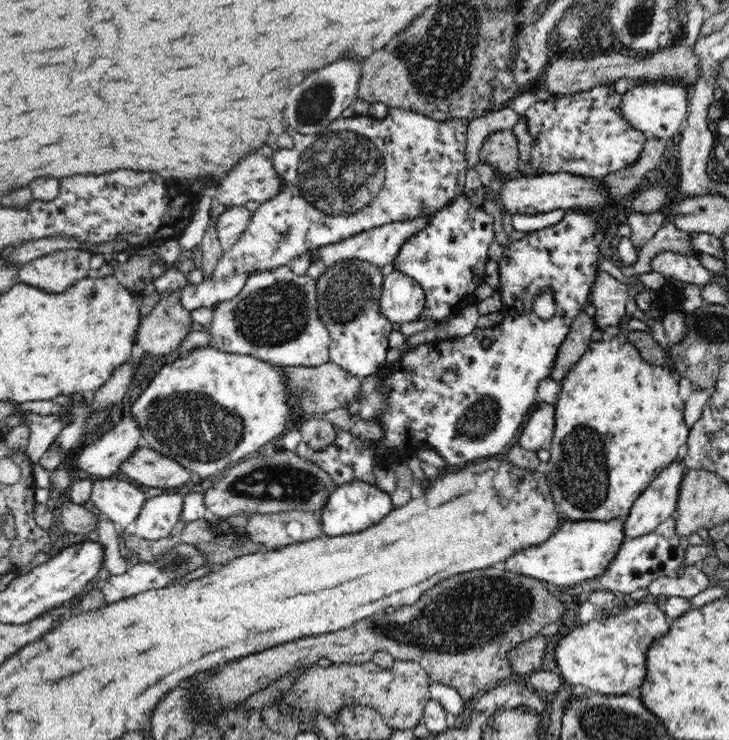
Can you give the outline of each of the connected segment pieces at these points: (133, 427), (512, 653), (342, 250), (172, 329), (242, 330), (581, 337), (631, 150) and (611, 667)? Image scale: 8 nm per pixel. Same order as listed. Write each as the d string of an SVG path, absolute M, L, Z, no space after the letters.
M123 418L101 438L81 450L76 468L94 478L113 478L119 466L140 446L142 442L136 421Z
M534 637L508 650L508 663L515 675L528 676L541 669L548 638Z
M422 216L422 218L410 220L410 222L392 222L392 224L368 230L368 232L358 233L352 238L347 238L346 240L318 248L315 251L309 252L309 256L310 258L312 257L312 260L316 259L316 262L314 263L323 266L325 269L351 261L366 262L368 265L379 268L394 262L394 258L396 258L396 254L400 252L400 246L403 245L404 240L406 240L406 238L410 238L426 223L427 217L424 216Z
M182 289L163 294L152 312L138 321L133 342L142 348L144 354L170 354L189 334L188 324L192 317L180 303Z
M293 265L248 273L242 290L213 311L209 344L276 365L314 366L326 362L332 339L320 319L316 282L308 273L294 274Z
M585 308L580 309L570 326L566 340L560 346L560 352L550 377L562 382L571 366L574 366L586 352L588 345L593 341L592 332L596 329L594 317L586 313Z
M606 84L574 94L552 95L549 101L536 101L525 115L533 143L528 160L533 172L520 171L520 174L532 177L569 172L600 179L634 164L648 136L620 119L620 101L621 94Z
M655 599L641 601L624 614L613 613L610 617L596 614L590 622L579 622L566 634L560 636L560 640L554 646L554 662L560 671L565 685L582 684L602 695L636 694L636 688L644 680L644 658L650 642L664 636L670 630L672 620L666 619L666 615Z

